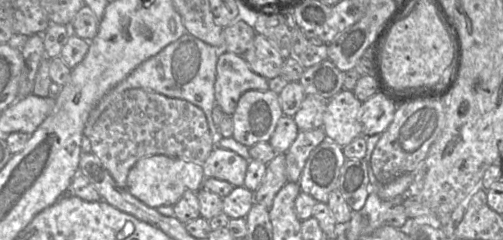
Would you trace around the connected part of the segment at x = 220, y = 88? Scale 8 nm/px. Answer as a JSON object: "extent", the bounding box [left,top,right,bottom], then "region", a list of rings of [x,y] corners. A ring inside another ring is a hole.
{"extent":[214,51,269,116],"region":[[[220,51],[214,93],[216,104],[226,115],[232,116],[241,95],[246,91],[268,89],[269,80],[252,71],[242,55]]]}

